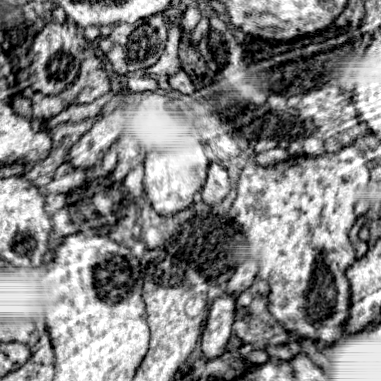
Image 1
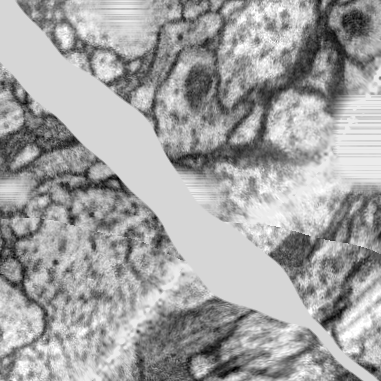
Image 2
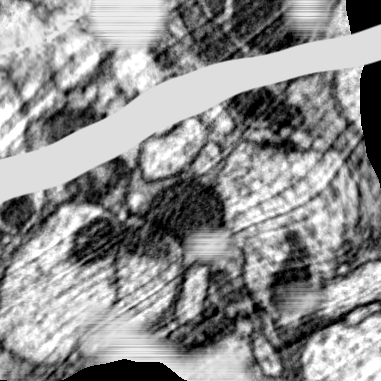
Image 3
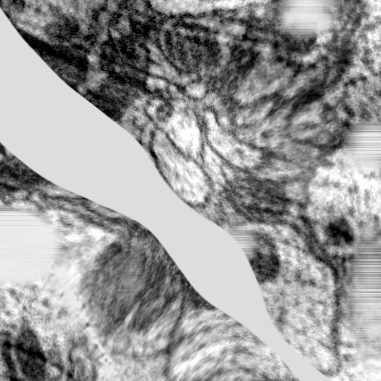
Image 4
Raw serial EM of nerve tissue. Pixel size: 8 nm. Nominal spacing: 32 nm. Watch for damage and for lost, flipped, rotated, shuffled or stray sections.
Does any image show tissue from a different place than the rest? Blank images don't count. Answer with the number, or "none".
2

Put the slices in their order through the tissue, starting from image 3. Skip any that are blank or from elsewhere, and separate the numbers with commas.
3, 1, 4

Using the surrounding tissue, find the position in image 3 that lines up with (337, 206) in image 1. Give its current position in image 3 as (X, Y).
(325, 220)

